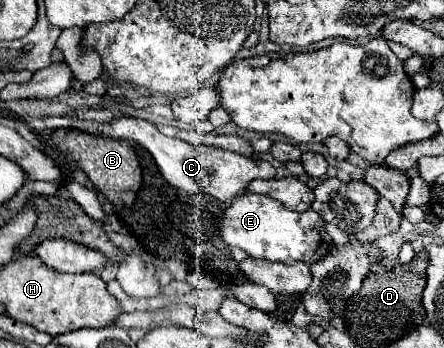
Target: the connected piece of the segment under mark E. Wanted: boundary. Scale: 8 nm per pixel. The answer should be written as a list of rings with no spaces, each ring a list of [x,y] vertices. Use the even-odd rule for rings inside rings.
[[[241,194],[225,210],[221,220],[221,236],[229,246],[245,250],[251,258],[267,262],[285,262],[293,264],[297,260],[313,264],[321,260],[331,250],[331,240],[325,240],[325,222],[313,210],[291,212],[281,202],[275,202],[269,196],[259,194]]]

